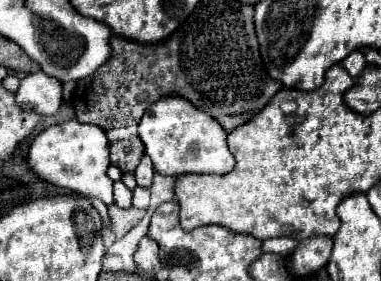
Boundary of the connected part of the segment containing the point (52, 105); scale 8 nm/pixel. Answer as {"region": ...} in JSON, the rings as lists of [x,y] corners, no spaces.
{"region":[[[42,71],[26,75],[16,91],[16,101],[30,111],[54,115],[62,103],[62,83]]]}

